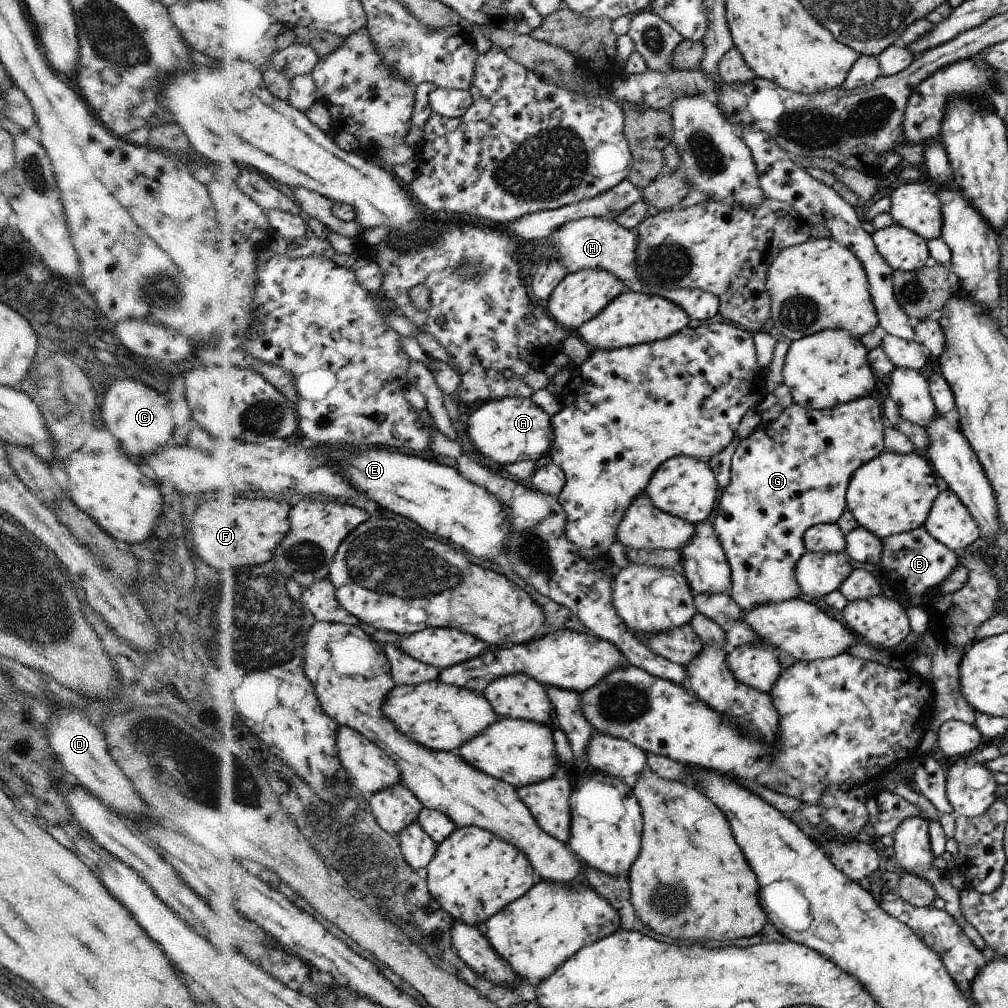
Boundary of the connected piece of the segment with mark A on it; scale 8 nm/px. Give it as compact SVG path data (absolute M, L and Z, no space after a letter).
M530 397L488 400L472 412L469 418L467 429L475 449L500 467L516 462L536 461L548 454L554 441L550 416L540 406L536 406Z

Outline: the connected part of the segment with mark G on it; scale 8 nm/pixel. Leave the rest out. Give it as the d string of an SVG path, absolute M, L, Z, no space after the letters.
M872 396L825 410L792 403L782 409L776 420L763 423L740 442L732 459L732 479L722 488L721 503L715 509L712 524L733 572L733 588L729 596L741 606L741 610L802 597L796 573L798 560L806 552L805 533L818 524L837 523L844 515L852 477L884 450L882 428L882 410Z

